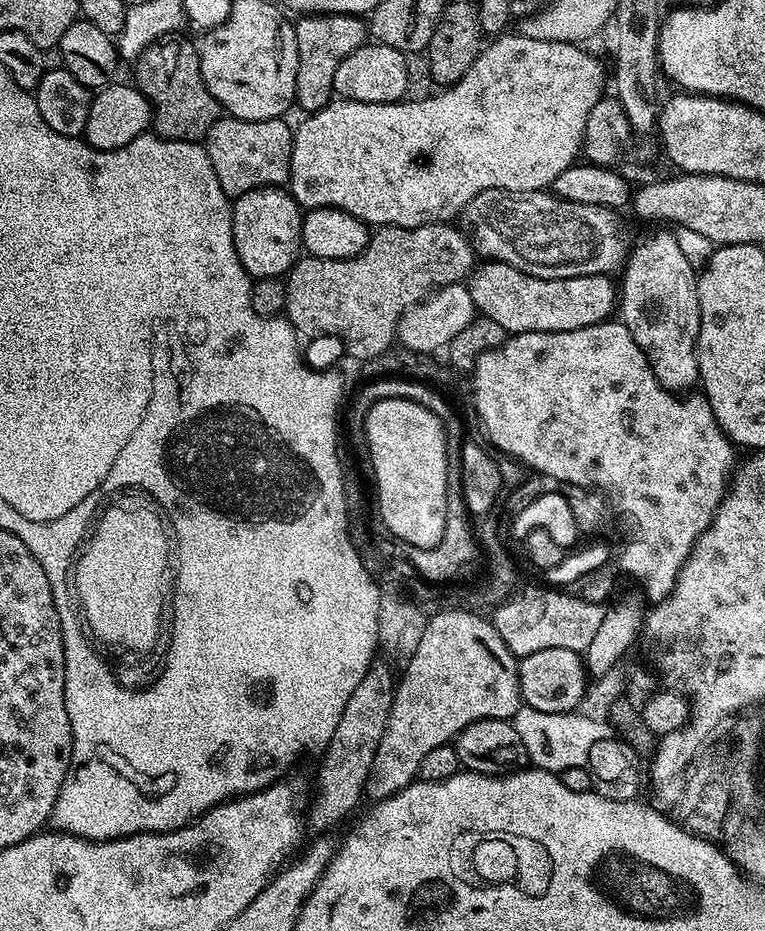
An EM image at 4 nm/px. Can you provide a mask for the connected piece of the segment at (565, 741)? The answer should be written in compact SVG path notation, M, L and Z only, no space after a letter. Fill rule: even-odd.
M527 706L516 711L511 719L512 725L518 730L518 738L522 738L522 746L526 746L526 754L535 767L557 774L568 767L585 767L594 742L602 742L607 736L613 735L611 724L603 719L595 720L592 716L579 716L580 714L576 710L546 714Z

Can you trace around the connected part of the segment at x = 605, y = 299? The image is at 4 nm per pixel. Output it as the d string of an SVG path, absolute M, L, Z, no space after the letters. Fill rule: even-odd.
M493 260L481 263L473 271L472 275L468 277L466 286L470 290L470 298L474 298L474 306L477 313L490 318L494 322L498 322L498 326L502 326L502 330L506 334L582 330L586 326L604 323L618 308L618 284L608 274L603 276L575 276L574 278L550 278L549 280L543 280L537 276L526 274L514 266L504 264L501 260Z

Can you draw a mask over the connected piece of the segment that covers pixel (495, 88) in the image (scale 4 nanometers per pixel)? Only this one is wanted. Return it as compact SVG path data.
M501 34L497 35L491 42L493 44L485 43L480 49L478 58L474 62L474 66L470 66L470 70L466 70L466 74L456 84L445 87L437 96L428 96L425 100L412 100L413 98L405 99L403 102L394 104L367 104L366 102L354 102L353 100L341 100L339 98L333 99L327 104L325 108L319 108L316 112L305 115L304 121L299 125L295 125L292 133L292 157L290 158L290 170L288 171L288 183L286 185L287 191L291 192L296 199L296 203L300 205L301 209L311 210L313 208L337 208L346 214L354 214L354 218L364 221L369 226L387 226L390 228L417 228L423 224L442 224L445 222L452 222L459 217L463 212L464 207L467 206L474 197L482 194L486 190L500 189L501 192L511 192L513 194L523 194L526 192L543 192L551 189L554 178L558 178L558 174L562 174L562 170L566 170L571 164L577 163L578 157L581 155L584 146L584 131L586 130L586 118L590 118L590 110L594 110L594 106L605 95L604 92L604 64L596 56L591 56L587 52L586 47L579 43L567 44L566 42L554 42L553 40L539 40L538 38L530 38L529 36L522 36L519 34Z

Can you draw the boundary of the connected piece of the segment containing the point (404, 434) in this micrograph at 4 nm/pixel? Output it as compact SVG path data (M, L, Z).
M386 398L374 402L364 416L362 429L368 443L368 460L372 463L372 476L376 479L376 504L380 507L380 520L393 532L397 541L414 547L434 547L442 542L446 530L446 472L447 444L442 422L418 402L402 398Z

